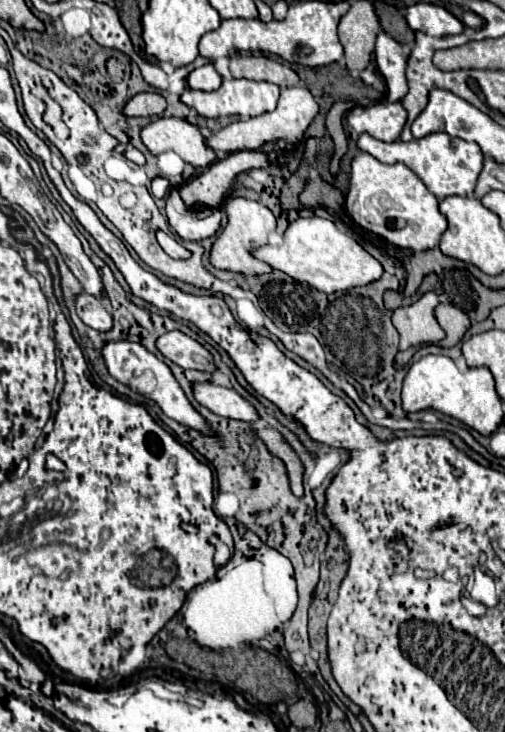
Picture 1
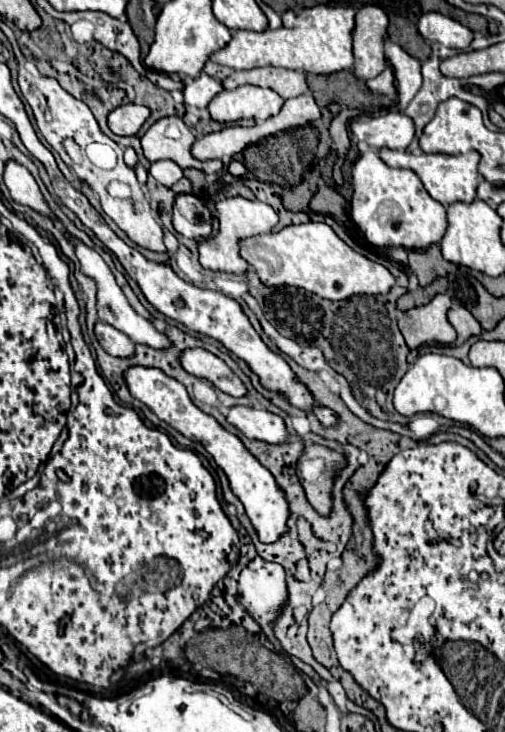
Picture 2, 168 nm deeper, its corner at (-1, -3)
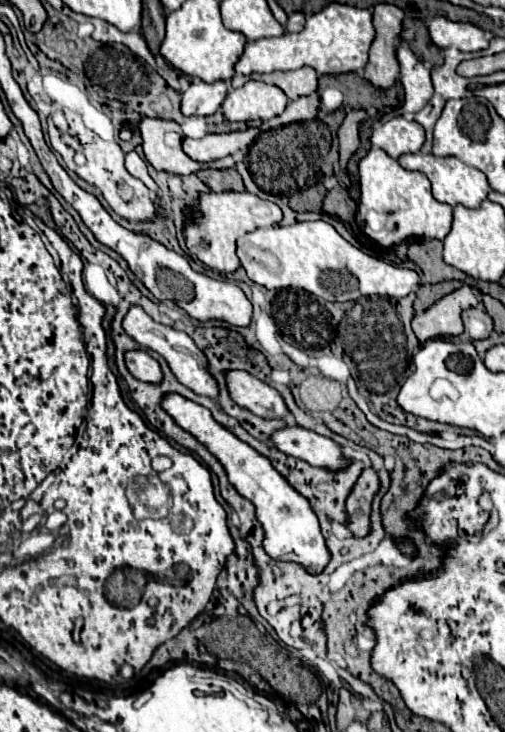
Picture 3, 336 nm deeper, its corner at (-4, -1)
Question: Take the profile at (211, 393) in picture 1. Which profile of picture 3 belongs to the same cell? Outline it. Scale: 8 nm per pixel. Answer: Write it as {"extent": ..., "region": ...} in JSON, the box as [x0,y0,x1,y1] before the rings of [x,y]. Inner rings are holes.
{"extent":[270,425,346,471],"region":[[[286,425],[282,429],[276,429],[270,435],[270,441],[278,451],[298,457],[316,467],[336,471],[346,465],[340,445],[336,445],[328,437],[322,437],[314,431],[298,427],[298,425]]]}

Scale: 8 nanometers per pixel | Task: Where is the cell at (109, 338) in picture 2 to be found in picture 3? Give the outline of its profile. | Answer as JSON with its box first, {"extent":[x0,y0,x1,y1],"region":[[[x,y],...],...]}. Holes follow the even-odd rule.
{"extent":[124,349,162,383],"region":[[[130,349],[124,353],[124,361],[128,371],[140,379],[140,381],[148,381],[148,383],[158,383],[162,379],[160,373],[160,365],[156,359],[152,359],[144,349]]]}

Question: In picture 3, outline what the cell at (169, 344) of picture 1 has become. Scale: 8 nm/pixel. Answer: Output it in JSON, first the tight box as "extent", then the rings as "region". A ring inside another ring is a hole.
{"extent":[226,369,288,419],"region":[[[226,369],[226,387],[232,401],[258,417],[282,419],[288,409],[280,393],[242,369]]]}

